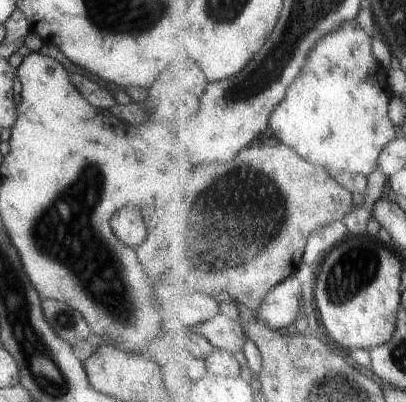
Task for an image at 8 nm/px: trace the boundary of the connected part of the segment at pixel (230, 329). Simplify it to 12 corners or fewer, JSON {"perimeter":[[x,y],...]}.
{"perimeter":[[218,312],[193,330],[233,353],[244,369],[247,337],[239,322]]}

